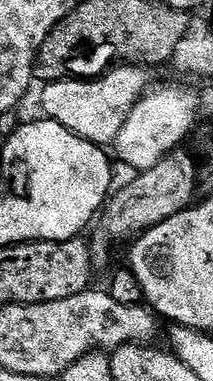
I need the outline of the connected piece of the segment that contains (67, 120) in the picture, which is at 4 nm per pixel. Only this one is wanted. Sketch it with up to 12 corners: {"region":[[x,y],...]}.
{"region":[[146,71],[42,85],[42,115],[114,145],[148,91]]}

